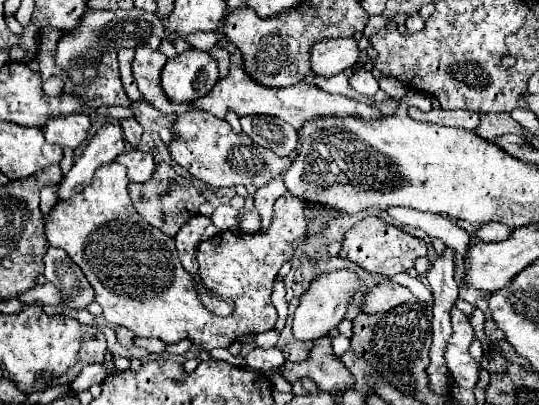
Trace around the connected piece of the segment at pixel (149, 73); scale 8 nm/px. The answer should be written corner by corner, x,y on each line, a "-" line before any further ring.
139,44
135,48
135,58
133,58
133,78
143,94
143,98
153,104
159,112
163,114
183,114
187,110
193,110
191,104
169,104
165,100
165,94
161,92
161,82
157,76
161,74
163,62
167,62
167,56
161,54
159,50
149,48
147,44

